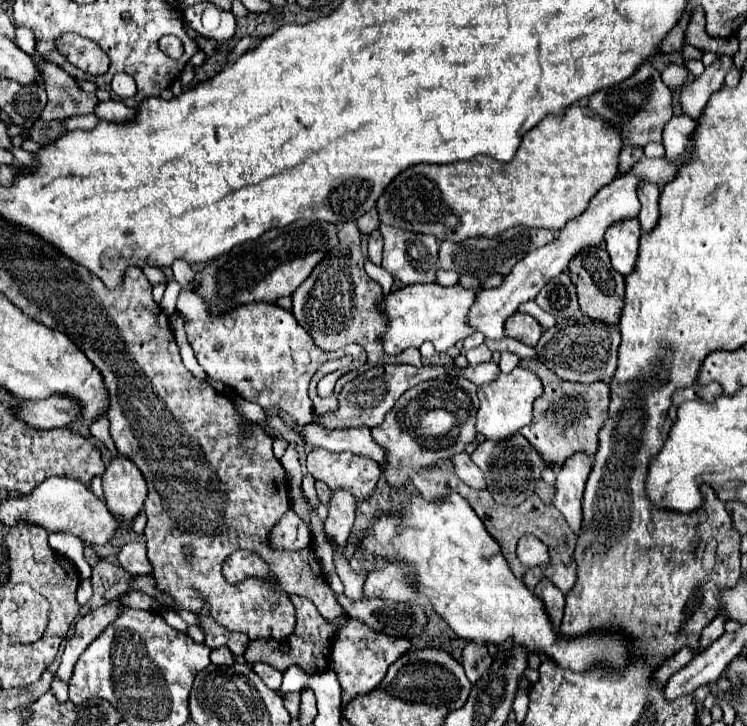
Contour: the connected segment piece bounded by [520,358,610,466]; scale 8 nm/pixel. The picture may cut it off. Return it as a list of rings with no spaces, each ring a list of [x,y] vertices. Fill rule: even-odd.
[[[524,358],[520,360],[520,366],[532,370],[544,384],[544,394],[534,402],[534,418],[520,430],[520,434],[538,450],[544,462],[554,466],[562,466],[578,452],[594,456],[598,446],[598,432],[606,424],[610,386],[604,382],[580,384],[562,380],[552,370],[544,368],[536,358]]]

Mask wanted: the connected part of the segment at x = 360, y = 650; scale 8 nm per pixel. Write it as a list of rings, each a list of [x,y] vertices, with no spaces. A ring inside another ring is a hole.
[[[352,618],[336,636],[332,646],[332,668],[338,674],[338,682],[342,686],[342,704],[348,704],[358,694],[366,694],[374,690],[380,680],[386,676],[386,670],[392,662],[396,662],[406,650],[410,642],[406,638],[394,638],[382,632],[376,632],[368,624]]]

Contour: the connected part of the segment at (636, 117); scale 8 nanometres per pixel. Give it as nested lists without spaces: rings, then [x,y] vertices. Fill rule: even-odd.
[[[650,62],[640,66],[640,70],[632,78],[612,86],[612,88],[592,94],[588,106],[594,112],[598,112],[602,118],[606,118],[622,128],[624,146],[632,146],[632,144],[646,146],[648,142],[662,142],[662,130],[664,130],[666,122],[674,116],[670,90],[662,82],[660,72]]]

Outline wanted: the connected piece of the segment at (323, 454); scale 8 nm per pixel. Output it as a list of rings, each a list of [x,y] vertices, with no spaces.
[[[314,448],[306,458],[308,472],[330,486],[330,490],[346,490],[356,498],[360,506],[376,488],[380,478],[378,462],[356,456],[352,452],[328,452],[324,448]]]

